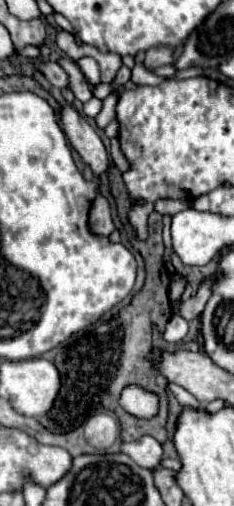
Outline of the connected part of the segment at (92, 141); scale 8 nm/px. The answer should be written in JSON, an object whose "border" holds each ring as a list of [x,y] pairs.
{"border":[[[71,106],[63,108],[61,124],[63,124],[63,130],[65,130],[71,146],[79,152],[83,162],[91,166],[95,176],[101,176],[109,166],[109,154],[107,154],[101,138],[97,136],[97,132]]]}

